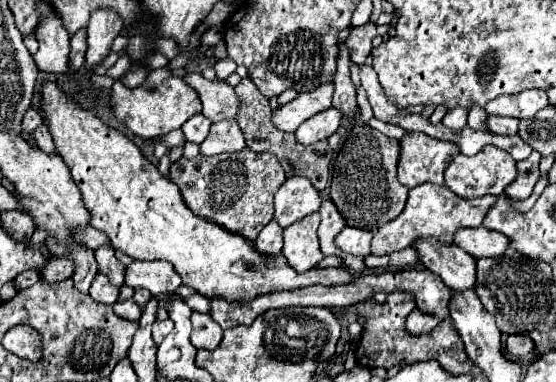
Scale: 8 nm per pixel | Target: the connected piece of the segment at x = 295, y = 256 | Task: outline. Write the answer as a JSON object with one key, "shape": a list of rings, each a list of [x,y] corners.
{"shape":[[[311,213],[309,217],[293,223],[283,231],[283,255],[289,261],[289,265],[303,273],[313,267],[323,259],[323,253],[319,249],[319,239],[317,239],[317,227],[319,227],[319,213]]]}

